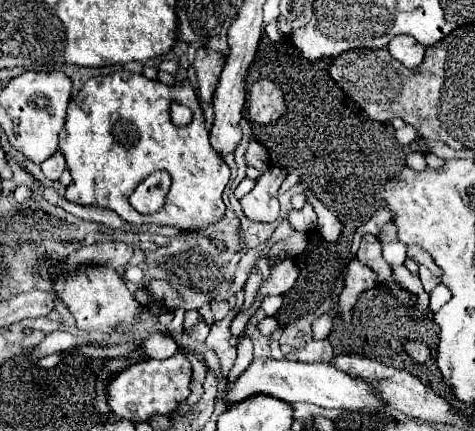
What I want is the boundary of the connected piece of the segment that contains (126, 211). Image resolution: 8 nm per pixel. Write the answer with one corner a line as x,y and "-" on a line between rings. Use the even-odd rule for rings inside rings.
130,71
88,79
82,91
70,97
64,131
60,133
60,151
72,175
72,183
66,189
68,201
112,209
134,225
172,225
182,231
204,229
224,217
222,191
230,179
230,167
210,145
204,111
188,81
176,83
172,89
-
172,99
194,111
190,125
176,127
170,123
-
154,171
166,171
172,177
172,185
158,213
140,215
128,203
128,197

